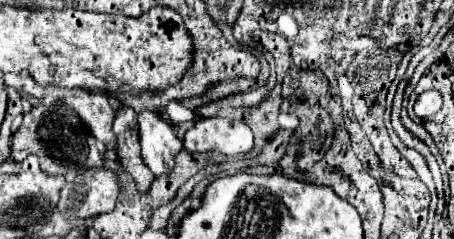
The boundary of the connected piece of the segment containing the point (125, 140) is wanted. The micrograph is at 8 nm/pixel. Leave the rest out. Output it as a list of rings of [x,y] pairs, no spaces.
[[[122,106],[114,120],[114,134],[118,136],[118,160],[122,162],[124,170],[132,176],[136,190],[140,194],[148,192],[152,186],[152,172],[144,166],[140,158],[140,144],[138,144],[138,114],[132,108]]]

